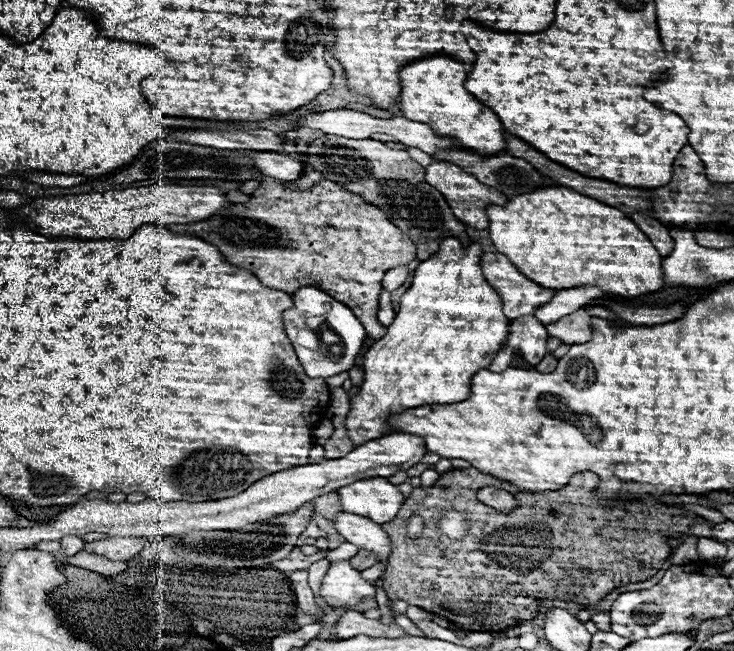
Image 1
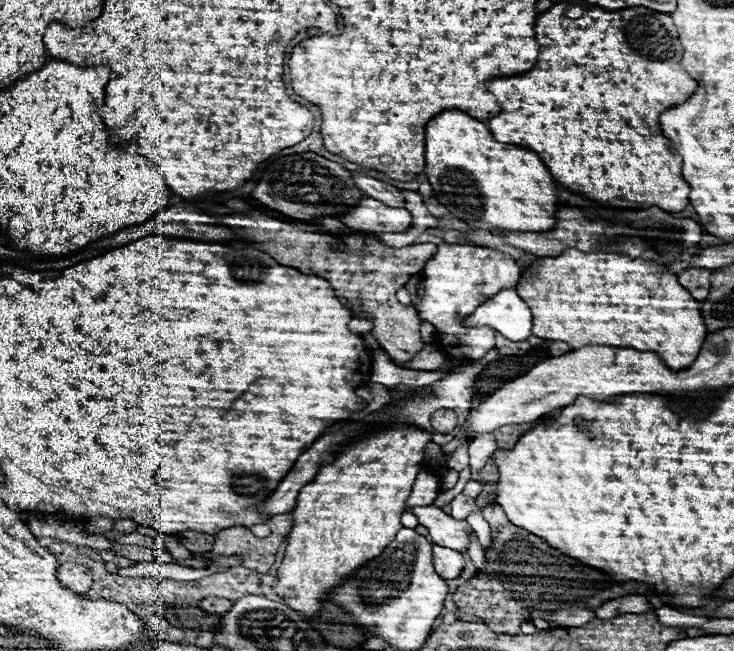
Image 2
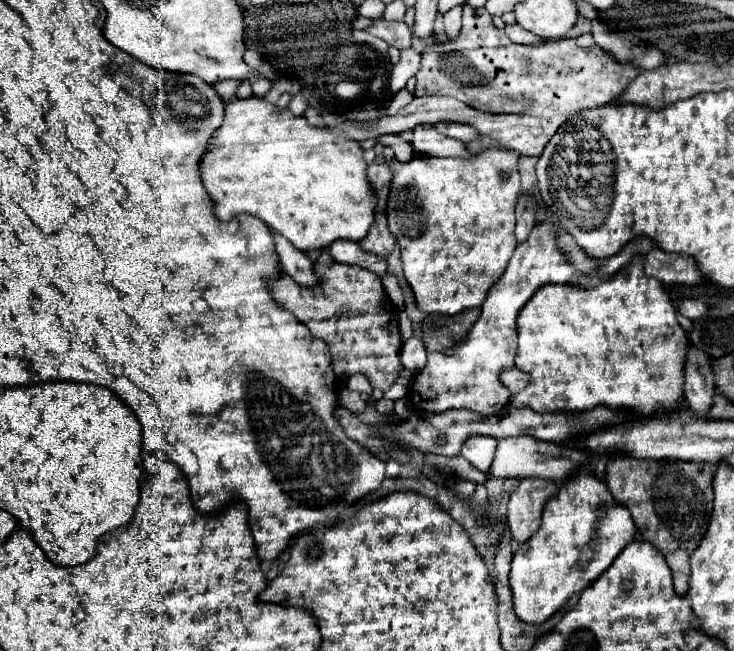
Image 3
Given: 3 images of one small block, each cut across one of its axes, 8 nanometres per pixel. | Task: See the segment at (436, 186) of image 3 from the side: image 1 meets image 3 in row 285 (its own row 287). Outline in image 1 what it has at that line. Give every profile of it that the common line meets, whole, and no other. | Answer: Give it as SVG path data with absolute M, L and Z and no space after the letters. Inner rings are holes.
M444 238L440 242L440 250L430 256L428 260L420 262L420 266L416 268L414 272L414 280L412 280L412 286L402 294L400 298L400 306L398 306L398 312L394 316L394 322L388 326L388 332L376 340L370 350L366 352L364 356L364 382L360 386L360 392L350 398L350 414L346 416L346 430L348 430L348 436L350 440L360 446L362 442L368 442L368 440L374 440L374 438L380 438L384 434L390 434L392 430L388 430L388 416L390 412L402 412L402 410L408 410L408 408L416 408L416 406L426 406L426 404L452 404L452 402L462 402L468 398L470 394L470 376L474 376L478 370L482 368L488 368L490 362L496 358L496 354L506 346L506 336L508 336L508 318L502 314L502 300L500 300L500 294L486 282L484 274L482 274L482 266L480 266L480 256L482 256L482 248L478 242L470 242L468 246L462 246L462 242L458 238Z

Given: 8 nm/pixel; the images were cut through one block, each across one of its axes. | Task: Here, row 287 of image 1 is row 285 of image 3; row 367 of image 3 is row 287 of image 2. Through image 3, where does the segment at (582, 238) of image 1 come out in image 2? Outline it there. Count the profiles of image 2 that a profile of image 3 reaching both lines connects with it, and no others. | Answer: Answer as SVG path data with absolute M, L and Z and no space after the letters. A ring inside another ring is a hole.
M568 248L554 258L538 258L524 268L516 292L532 310L532 334L544 340L568 342L574 350L587 345L636 348L640 352L654 350L660 352L666 366L672 370L684 370L696 360L708 334L704 320L700 320L700 302L678 284L674 272L654 260L632 260L624 254L606 252L584 254L576 248Z

